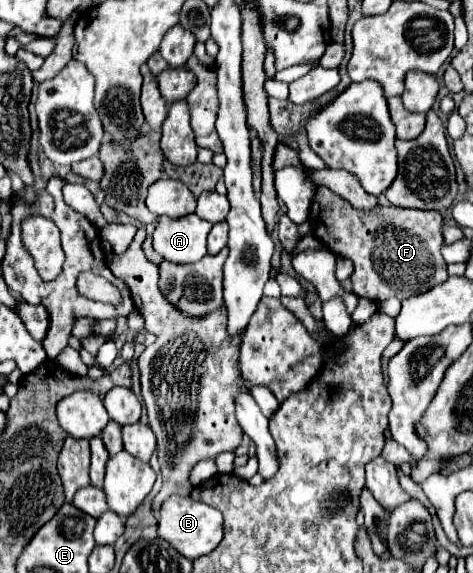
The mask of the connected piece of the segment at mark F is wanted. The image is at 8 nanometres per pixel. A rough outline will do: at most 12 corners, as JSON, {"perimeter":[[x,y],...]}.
{"perimeter":[[318,186],[308,216],[382,302],[448,278],[440,212],[354,210]]}

